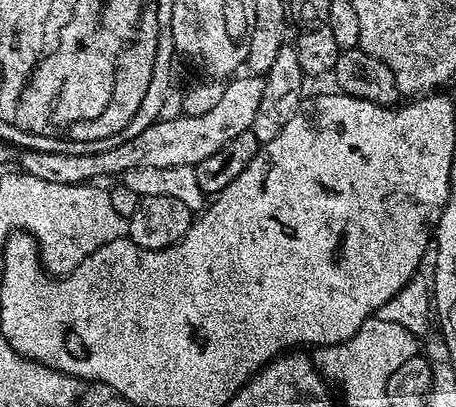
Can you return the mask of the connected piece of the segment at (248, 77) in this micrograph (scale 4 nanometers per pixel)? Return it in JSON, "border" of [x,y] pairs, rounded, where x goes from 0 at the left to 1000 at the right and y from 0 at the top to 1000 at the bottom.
{"border":[[[529,179],[493,204],[489,241],[445,287],[382,280],[382,292],[346,290],[314,327],[287,337],[287,346],[270,346],[270,356],[252,356],[252,366],[226,366],[217,376],[182,376],[180,381],[140,381],[118,371],[48,369],[44,418],[68,435],[86,435],[94,445],[121,445],[121,455],[180,455],[221,445],[228,430],[272,432],[287,415],[305,415],[322,405],[340,405],[340,415],[357,415],[375,405],[410,405],[430,410],[445,386],[463,386],[463,376],[489,366],[498,346],[524,337],[524,327],[553,322],[559,297],[559,268],[568,268],[568,246],[577,238],[579,192],[553,179]]]}

